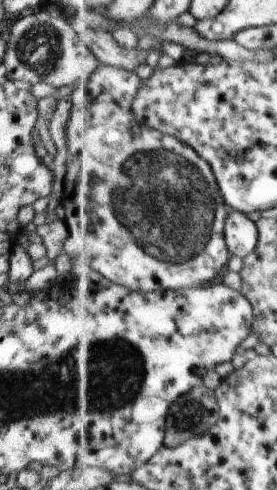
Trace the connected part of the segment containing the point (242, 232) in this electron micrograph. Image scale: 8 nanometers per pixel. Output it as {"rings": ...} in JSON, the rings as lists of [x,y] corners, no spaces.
{"rings":[[[231,209],[226,223],[226,235],[232,255],[244,259],[258,249],[261,231],[258,222],[253,221],[246,212]]]}

